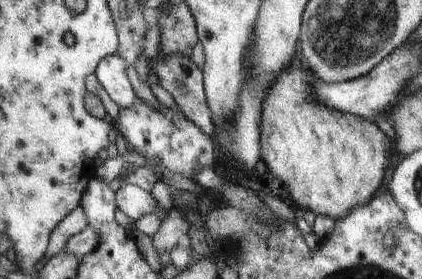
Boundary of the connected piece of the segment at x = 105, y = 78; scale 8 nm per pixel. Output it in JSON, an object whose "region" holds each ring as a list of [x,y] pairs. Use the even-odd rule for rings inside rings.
{"region":[[[119,54],[105,56],[97,67],[96,77],[109,97],[120,108],[129,107],[136,98],[127,76],[128,61]]]}

